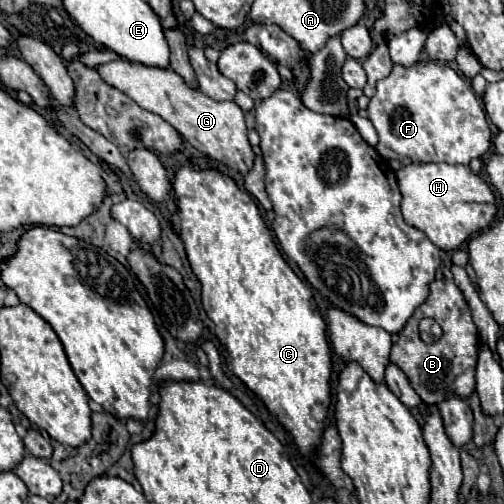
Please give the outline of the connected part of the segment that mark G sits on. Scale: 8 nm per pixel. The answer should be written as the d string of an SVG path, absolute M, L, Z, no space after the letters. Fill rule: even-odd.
M116 59L96 67L100 77L134 99L142 109L160 115L168 121L190 145L200 153L224 163L230 169L240 171L242 175L252 169L254 151L248 143L248 129L244 125L244 111L234 101L214 101L202 91L184 83L184 79L174 73L170 67L148 67L142 63L132 63L128 59Z

